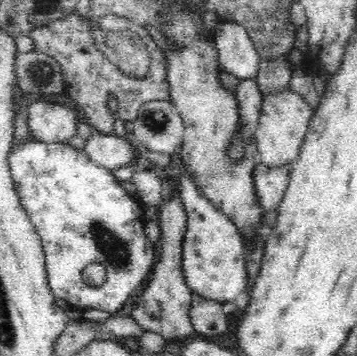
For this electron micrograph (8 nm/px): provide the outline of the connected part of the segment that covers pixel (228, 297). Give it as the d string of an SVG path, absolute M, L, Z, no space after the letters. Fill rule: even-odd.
M187 173L181 174L180 198L186 216L183 246L180 248L180 270L184 285L195 297L224 305L239 302L246 287L245 245L237 227L228 216L209 205L191 183Z

